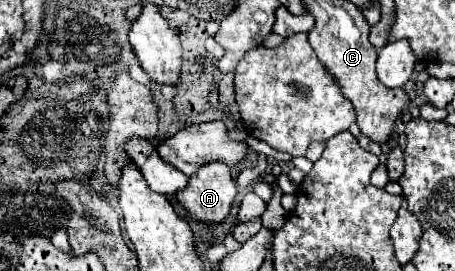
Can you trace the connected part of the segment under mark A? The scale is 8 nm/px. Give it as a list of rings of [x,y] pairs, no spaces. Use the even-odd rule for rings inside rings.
[[[222,160],[200,166],[198,172],[190,176],[186,188],[176,192],[176,198],[190,216],[206,224],[222,222],[230,214],[230,206],[236,198],[230,166]]]

